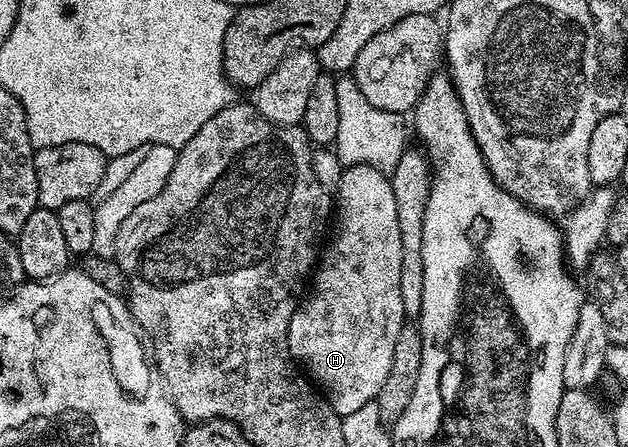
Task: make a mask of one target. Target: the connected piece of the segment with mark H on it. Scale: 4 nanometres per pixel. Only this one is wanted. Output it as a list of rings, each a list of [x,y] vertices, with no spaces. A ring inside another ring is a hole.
[[[351,165],[343,168],[342,177],[336,186],[336,192],[338,192],[338,197],[336,193],[338,238],[327,249],[325,246],[324,252],[321,254],[320,260],[316,265],[317,272],[312,277],[312,288],[309,290],[309,293],[311,292],[310,298],[308,298],[308,293],[305,300],[301,302],[300,308],[292,315],[292,323],[288,323],[288,347],[290,348],[290,355],[294,358],[295,362],[305,366],[309,376],[319,386],[321,386],[320,384],[323,385],[321,388],[324,390],[331,407],[338,412],[339,417],[343,418],[352,415],[352,411],[360,411],[360,407],[364,407],[364,403],[375,400],[380,387],[384,387],[384,379],[388,379],[388,371],[392,367],[392,350],[396,347],[396,335],[400,335],[407,316],[404,311],[404,303],[400,303],[400,223],[396,220],[396,195],[392,195],[392,183],[389,176],[382,173],[376,167]]]

